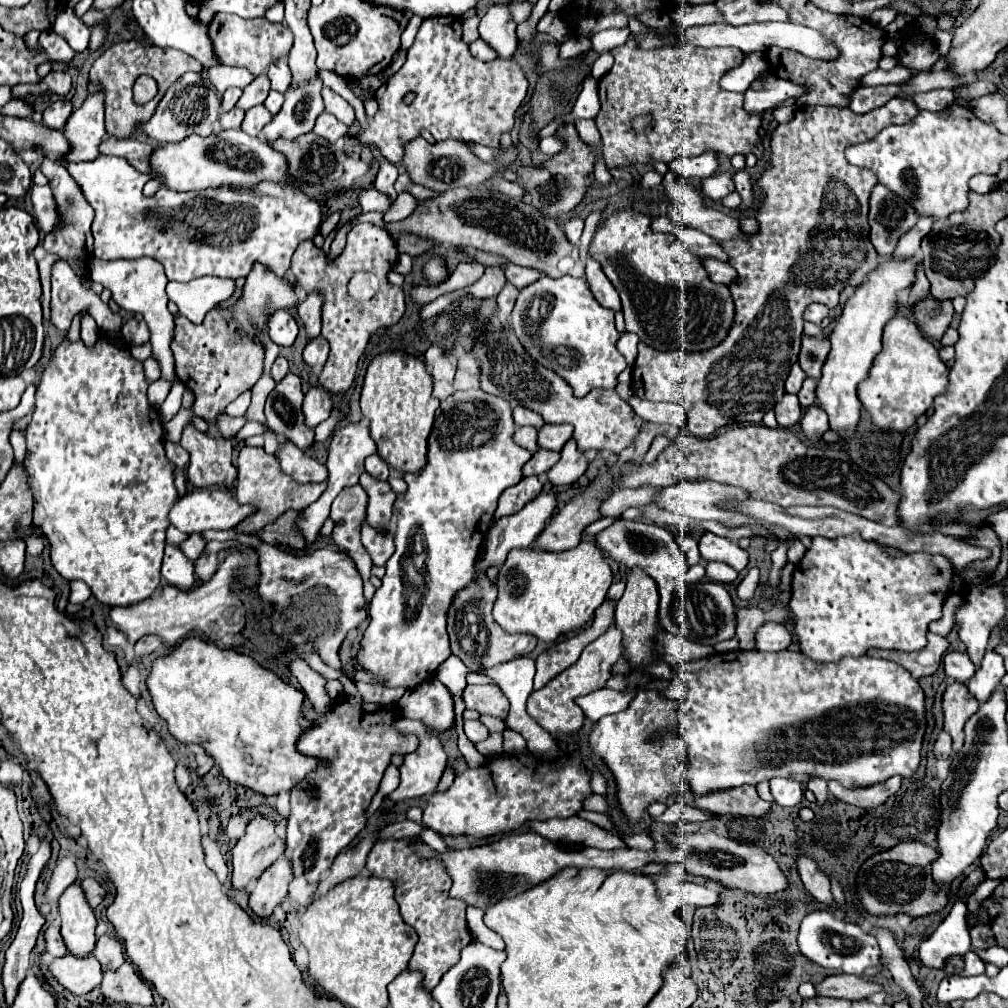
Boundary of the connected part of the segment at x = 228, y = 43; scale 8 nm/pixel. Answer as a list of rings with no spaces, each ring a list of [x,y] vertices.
[[[217,14],[211,24],[209,24],[209,34],[211,34],[211,40],[213,40],[213,46],[215,46],[215,52],[221,60],[221,64],[225,66],[243,66],[247,68],[251,74],[265,74],[269,64],[273,64],[277,58],[285,56],[289,52],[289,44],[293,42],[293,32],[285,26],[285,24],[273,24],[269,22],[267,18],[255,18],[255,20],[243,20],[243,18],[237,18],[237,16],[231,16],[231,14]]]

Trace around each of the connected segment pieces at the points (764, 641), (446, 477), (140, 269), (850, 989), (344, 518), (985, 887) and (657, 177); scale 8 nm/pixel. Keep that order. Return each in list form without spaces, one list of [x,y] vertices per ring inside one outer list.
[[[767,622],[757,630],[757,650],[763,652],[779,652],[787,650],[789,644],[793,642],[793,634],[787,630],[787,626],[777,624],[777,622]]]
[[[457,390],[445,400],[435,414],[435,424],[427,440],[427,462],[419,472],[405,472],[401,478],[407,482],[407,492],[395,500],[395,554],[387,562],[387,574],[383,586],[375,592],[369,616],[371,622],[363,634],[359,664],[379,680],[387,680],[385,686],[411,688],[419,686],[427,678],[433,678],[439,664],[451,656],[447,638],[447,606],[453,594],[473,582],[475,562],[483,546],[487,524],[491,522],[499,496],[503,490],[515,486],[523,478],[523,466],[531,460],[531,452],[513,442],[517,430],[511,404],[499,396],[483,390]]]
[[[91,258],[89,266],[87,266],[87,274],[91,280],[103,284],[105,288],[109,288],[113,292],[113,300],[129,312],[139,312],[143,314],[149,330],[151,330],[151,344],[153,344],[153,356],[159,360],[161,364],[161,372],[165,380],[175,380],[175,362],[173,362],[173,354],[171,354],[171,334],[173,334],[173,314],[167,310],[167,294],[165,294],[165,286],[167,286],[167,276],[163,272],[163,266],[153,260],[153,258],[139,258],[139,260],[97,260]]]
[[[835,974],[817,984],[819,996],[831,996],[831,998],[845,998],[845,1000],[863,1000],[877,992],[883,992],[883,986],[871,980],[865,980],[861,976],[851,974]]]
[[[359,484],[343,488],[337,496],[337,504],[331,508],[331,520],[335,522],[331,534],[333,542],[347,550],[355,566],[359,566],[363,580],[367,580],[373,566],[361,544],[361,526],[367,522],[367,492]]]
[[[985,878],[985,880],[983,880],[979,886],[977,886],[977,890],[973,892],[973,896],[969,898],[967,906],[971,908],[971,906],[975,906],[975,902],[981,902],[983,898],[991,896],[991,894],[993,894],[993,890],[995,890],[995,888],[997,888],[1001,882],[1003,882],[1003,880],[999,880],[999,878],[997,878],[997,880],[989,880],[989,878]]]
[[[649,170],[649,172],[643,176],[641,186],[647,188],[647,190],[651,190],[651,188],[657,188],[657,186],[661,184],[661,180],[663,180],[663,174],[659,174],[657,170]]]

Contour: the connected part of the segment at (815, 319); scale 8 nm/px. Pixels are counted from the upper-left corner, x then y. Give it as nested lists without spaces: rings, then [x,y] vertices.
[[[811,304],[805,308],[803,312],[803,320],[807,322],[813,322],[813,324],[821,324],[821,320],[829,314],[829,308],[823,306],[823,304]]]

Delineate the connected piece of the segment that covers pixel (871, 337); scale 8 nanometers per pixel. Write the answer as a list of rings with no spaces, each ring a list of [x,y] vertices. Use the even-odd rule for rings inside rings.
[[[911,256],[911,258],[889,258],[889,260],[879,262],[879,266],[865,276],[865,280],[855,288],[853,296],[845,302],[843,312],[841,312],[841,316],[839,316],[839,320],[837,320],[837,324],[835,324],[831,336],[829,336],[831,352],[829,352],[829,356],[825,360],[823,376],[821,376],[819,386],[817,386],[817,404],[821,404],[823,410],[827,412],[831,430],[837,430],[845,440],[855,434],[855,428],[857,428],[857,422],[859,422],[859,416],[861,416],[861,402],[857,398],[857,384],[867,378],[869,368],[873,364],[873,358],[881,350],[881,332],[883,332],[883,326],[887,324],[889,318],[895,316],[895,312],[899,308],[897,294],[901,290],[913,286],[915,272],[917,272],[917,266],[919,264],[921,264],[921,258],[919,256]]]

